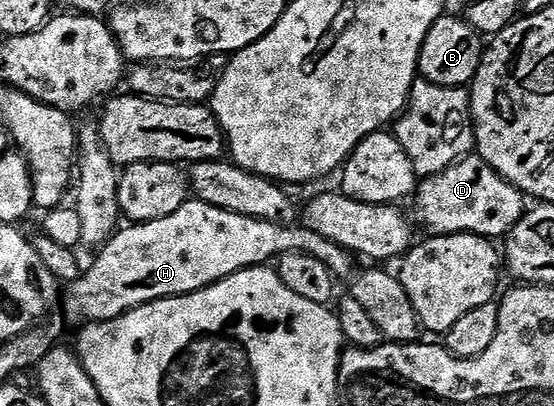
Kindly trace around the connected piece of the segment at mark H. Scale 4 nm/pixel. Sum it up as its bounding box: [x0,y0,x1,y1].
[63,200,353,328]

